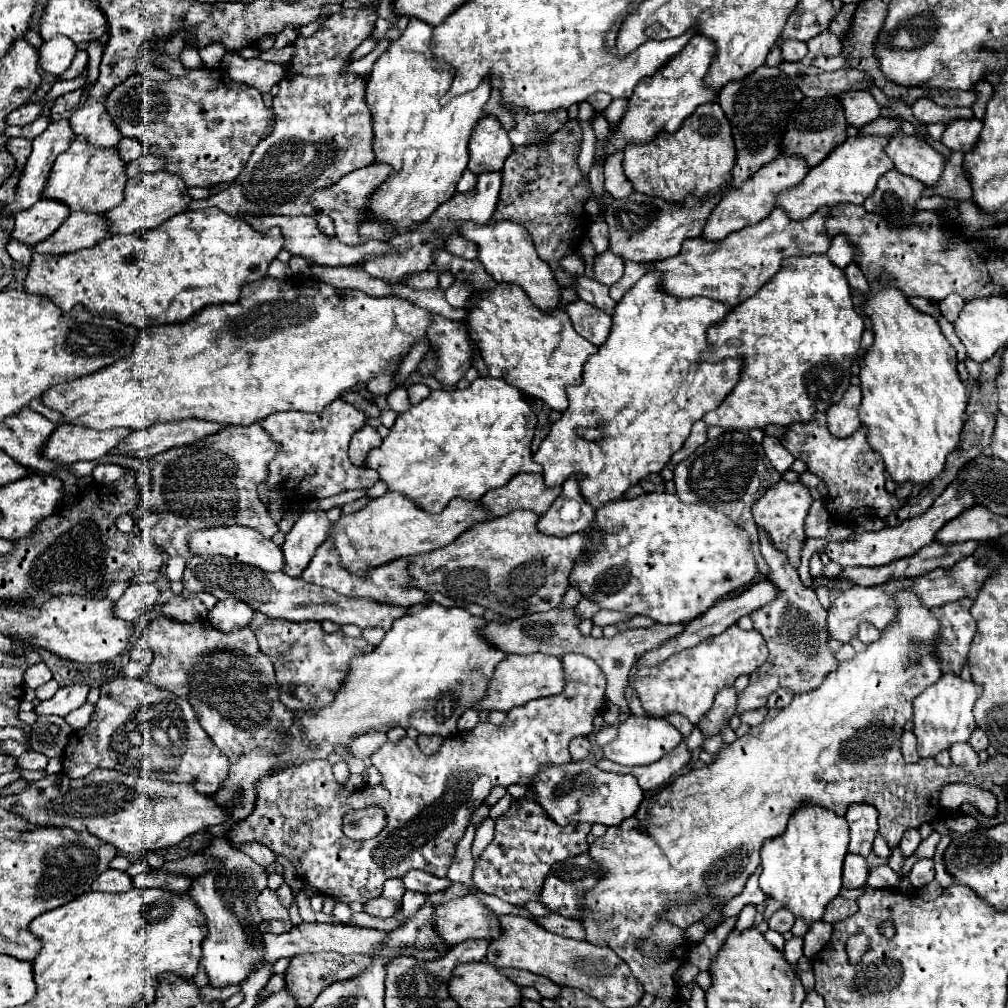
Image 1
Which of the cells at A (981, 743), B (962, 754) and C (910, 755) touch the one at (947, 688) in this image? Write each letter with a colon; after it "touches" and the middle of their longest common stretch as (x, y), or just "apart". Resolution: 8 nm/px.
A: touches (971, 733)
B: touches (957, 742)
C: touches (916, 744)

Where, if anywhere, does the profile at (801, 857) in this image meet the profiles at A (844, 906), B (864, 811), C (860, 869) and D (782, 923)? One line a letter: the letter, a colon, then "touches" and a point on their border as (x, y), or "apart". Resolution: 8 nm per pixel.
A: touches (827, 905)
B: touches (848, 833)
C: touches (842, 870)
D: touches (789, 912)

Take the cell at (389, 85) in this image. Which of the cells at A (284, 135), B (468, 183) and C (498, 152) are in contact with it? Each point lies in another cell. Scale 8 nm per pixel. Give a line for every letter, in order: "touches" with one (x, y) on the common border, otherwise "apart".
A: touches (372, 119)
B: touches (459, 179)
C: touches (469, 139)

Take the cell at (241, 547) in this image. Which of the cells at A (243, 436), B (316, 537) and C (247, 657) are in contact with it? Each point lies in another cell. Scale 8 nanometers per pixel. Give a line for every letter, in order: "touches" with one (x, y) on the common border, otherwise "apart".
A: touches (224, 525)
B: touches (283, 558)
C: apart

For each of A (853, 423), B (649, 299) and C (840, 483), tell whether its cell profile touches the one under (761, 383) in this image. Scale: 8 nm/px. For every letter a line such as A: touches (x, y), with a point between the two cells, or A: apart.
A: touches (839, 399)
B: touches (720, 360)
C: touches (808, 420)

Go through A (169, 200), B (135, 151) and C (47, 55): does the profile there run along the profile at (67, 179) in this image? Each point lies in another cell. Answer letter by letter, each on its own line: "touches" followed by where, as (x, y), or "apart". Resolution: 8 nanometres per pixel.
A: touches (122, 200)
B: touches (120, 155)
C: apart

